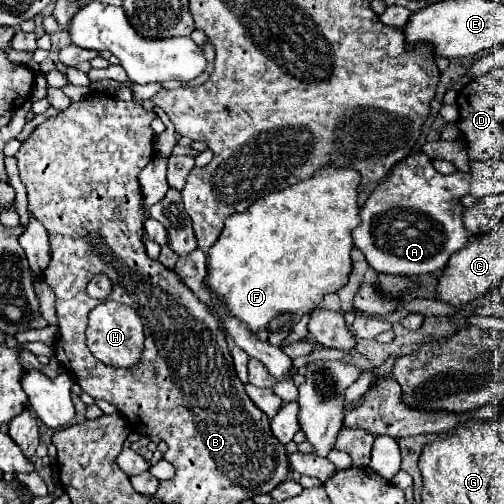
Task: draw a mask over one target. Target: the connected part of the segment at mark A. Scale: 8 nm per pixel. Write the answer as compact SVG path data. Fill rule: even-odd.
M426 153L402 159L366 199L364 213L360 211L364 221L352 231L354 245L378 273L422 275L444 269L450 255L466 247L472 237L462 223L464 207L460 203L460 197L470 193L470 181L467 172L438 173Z

